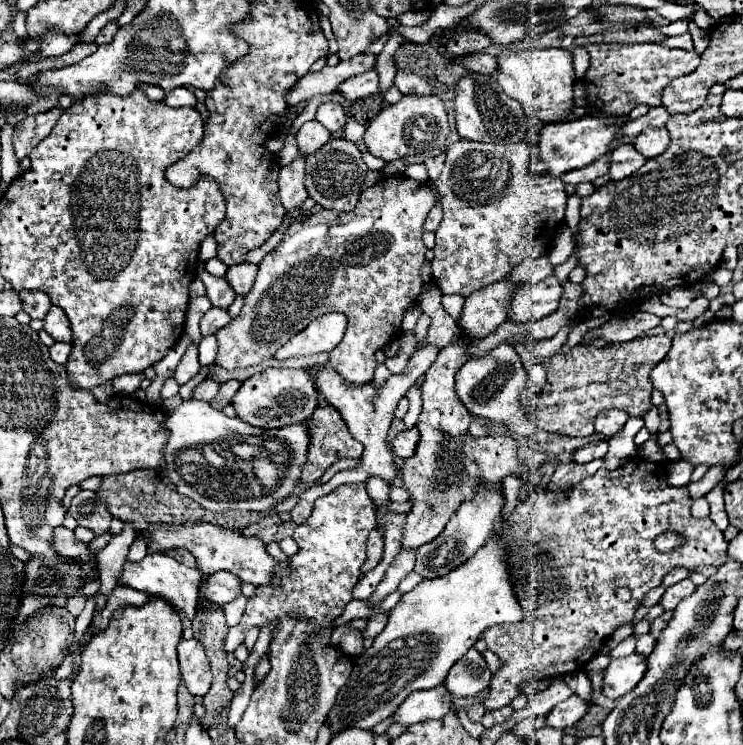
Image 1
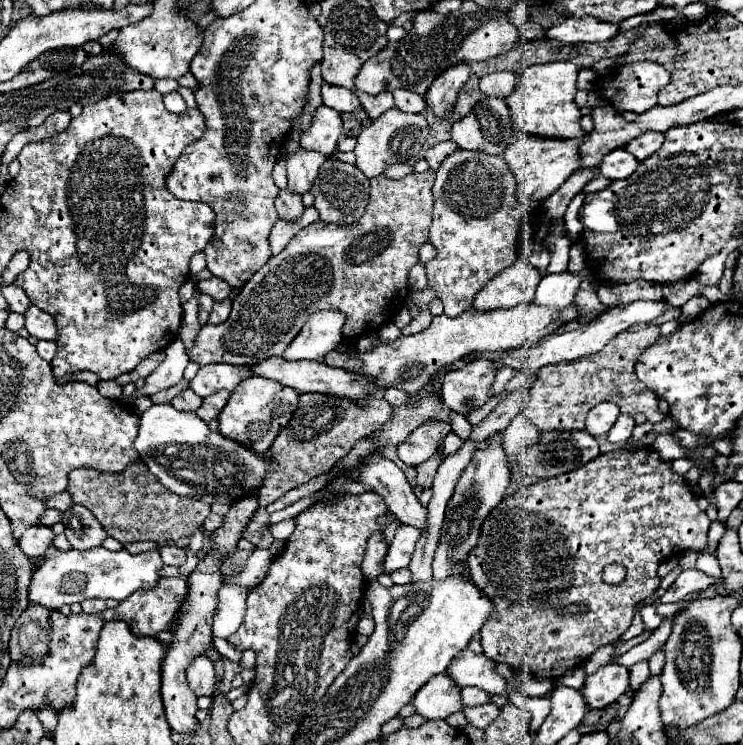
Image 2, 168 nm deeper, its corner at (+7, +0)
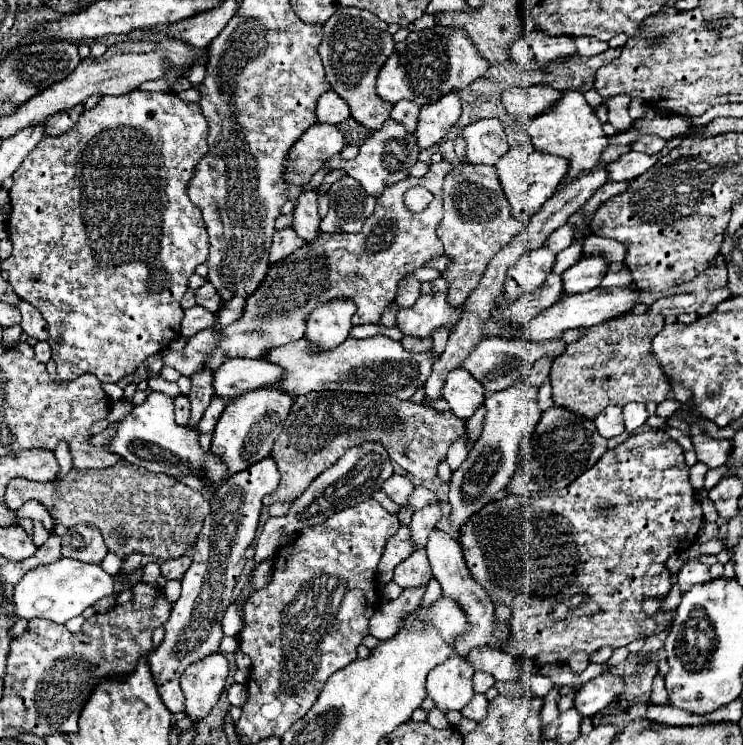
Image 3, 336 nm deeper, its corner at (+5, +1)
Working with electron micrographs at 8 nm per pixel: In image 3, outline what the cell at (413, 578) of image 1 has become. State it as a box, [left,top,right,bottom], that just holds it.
[394,549,432,587]

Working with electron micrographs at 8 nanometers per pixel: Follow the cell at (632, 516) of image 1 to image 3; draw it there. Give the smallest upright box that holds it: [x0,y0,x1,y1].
[460,429,704,663]

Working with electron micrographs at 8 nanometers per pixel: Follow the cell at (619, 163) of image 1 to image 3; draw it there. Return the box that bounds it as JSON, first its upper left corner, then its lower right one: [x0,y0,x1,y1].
[606,151,658,181]

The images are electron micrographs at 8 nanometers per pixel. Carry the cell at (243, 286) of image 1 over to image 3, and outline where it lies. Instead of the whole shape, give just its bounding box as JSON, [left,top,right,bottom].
[194,281,220,313]

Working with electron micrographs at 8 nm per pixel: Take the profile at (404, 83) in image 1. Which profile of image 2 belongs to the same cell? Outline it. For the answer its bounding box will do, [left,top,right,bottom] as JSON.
[392,88,426,114]

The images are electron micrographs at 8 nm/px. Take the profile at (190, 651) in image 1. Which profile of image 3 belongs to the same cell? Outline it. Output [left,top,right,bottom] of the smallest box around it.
[180,653,228,719]

